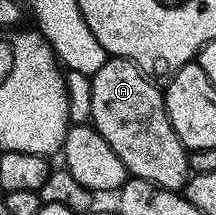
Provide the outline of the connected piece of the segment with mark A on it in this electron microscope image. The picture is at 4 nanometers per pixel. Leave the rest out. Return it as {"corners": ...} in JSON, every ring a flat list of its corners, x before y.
{"corners":[[109,56,108,62,91,74,90,81,90,124,100,132,102,139,106,139,106,143,110,143,114,155,122,159,129,174,164,189,183,190,190,176,189,150,180,142,170,123,161,86,156,86,159,84,133,61,114,56]]}

